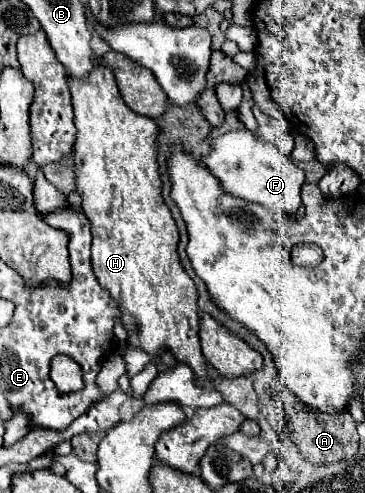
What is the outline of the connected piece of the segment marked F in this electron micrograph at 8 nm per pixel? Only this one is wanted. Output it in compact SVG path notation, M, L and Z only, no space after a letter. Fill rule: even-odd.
M258 106L253 108L253 112L258 124L257 132L239 128L217 136L211 142L211 152L201 156L201 164L219 180L227 194L263 204L271 210L283 210L293 216L301 206L301 184L305 182L305 174L291 162L289 156L279 152L274 130L277 121L264 114Z

